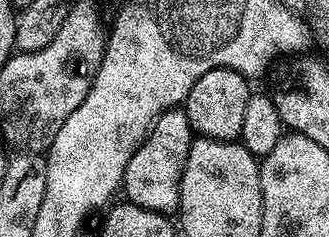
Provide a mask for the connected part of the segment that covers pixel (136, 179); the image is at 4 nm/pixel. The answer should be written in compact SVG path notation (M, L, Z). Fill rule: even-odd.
M182 107L170 108L155 119L151 131L141 143L139 149L129 158L123 171L121 192L130 203L148 208L154 212L171 214L179 207L179 187L185 158L191 149L193 129L186 111Z

